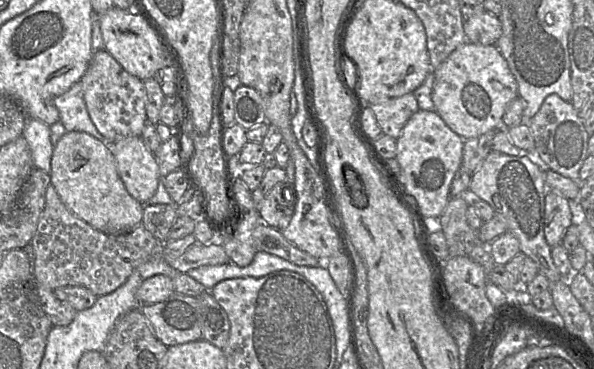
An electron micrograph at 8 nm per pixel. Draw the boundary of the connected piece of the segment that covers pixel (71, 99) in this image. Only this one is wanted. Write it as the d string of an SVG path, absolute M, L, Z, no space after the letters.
M75 83L67 92L53 99L54 106L59 111L60 122L66 132L85 132L96 139L104 140L92 122L86 108L82 83Z

